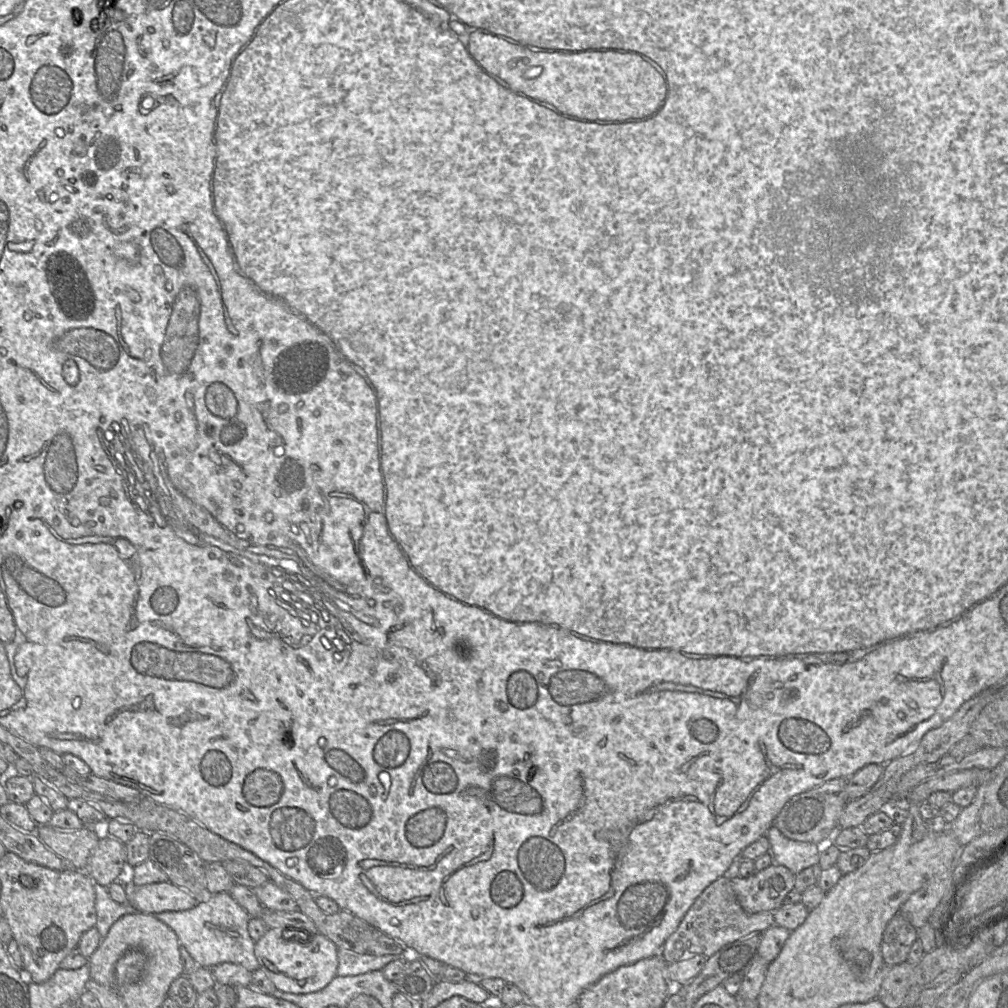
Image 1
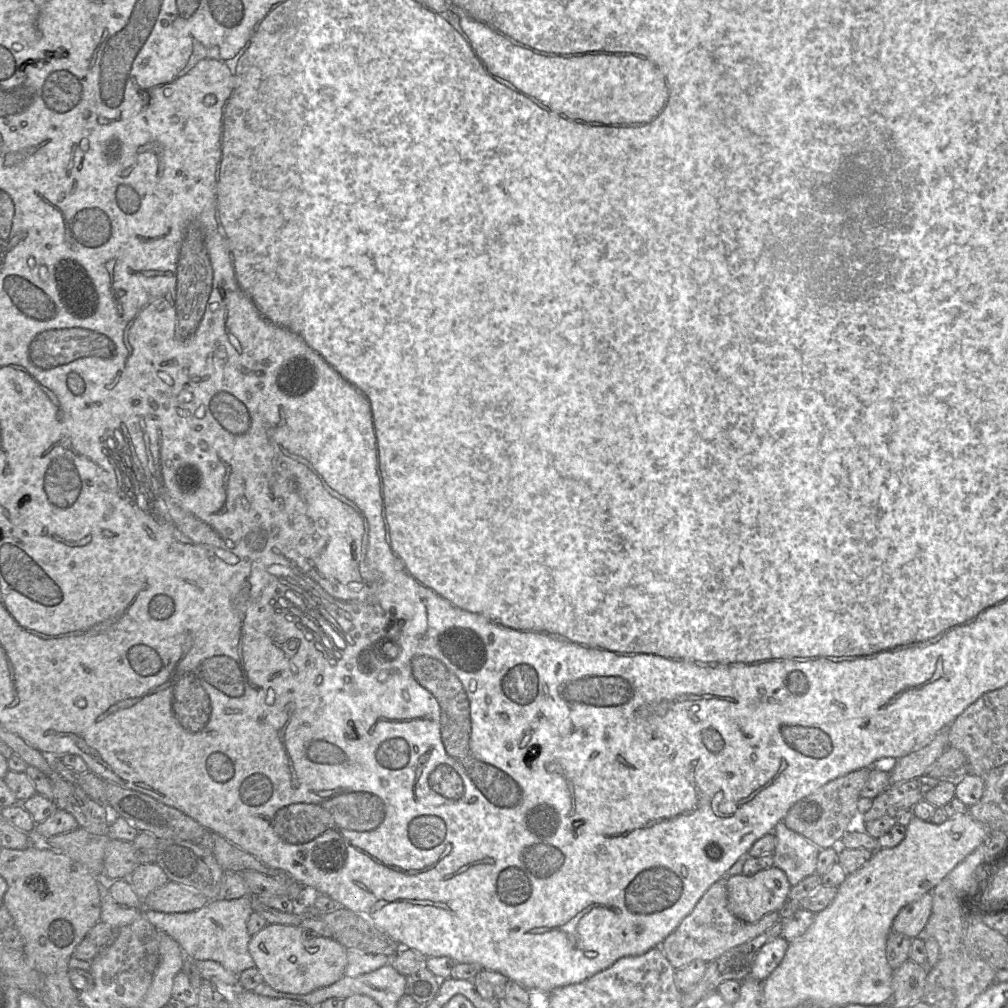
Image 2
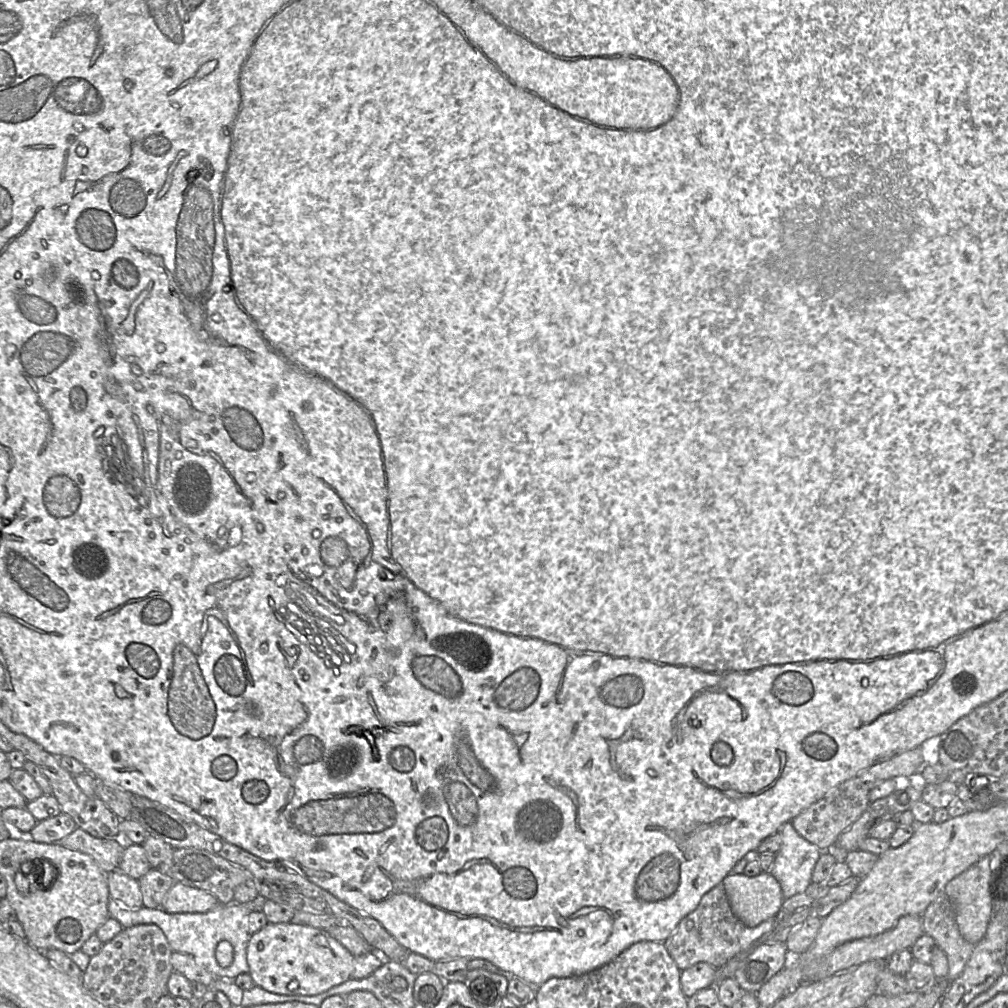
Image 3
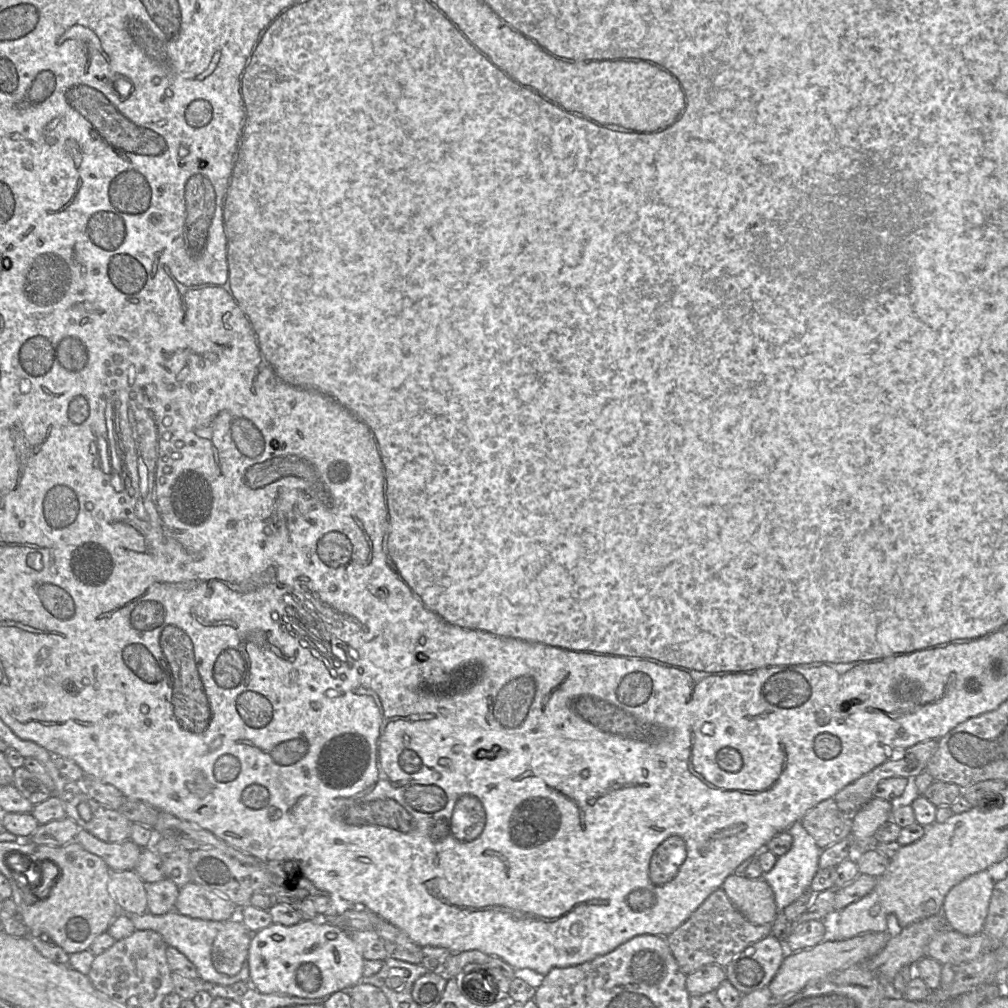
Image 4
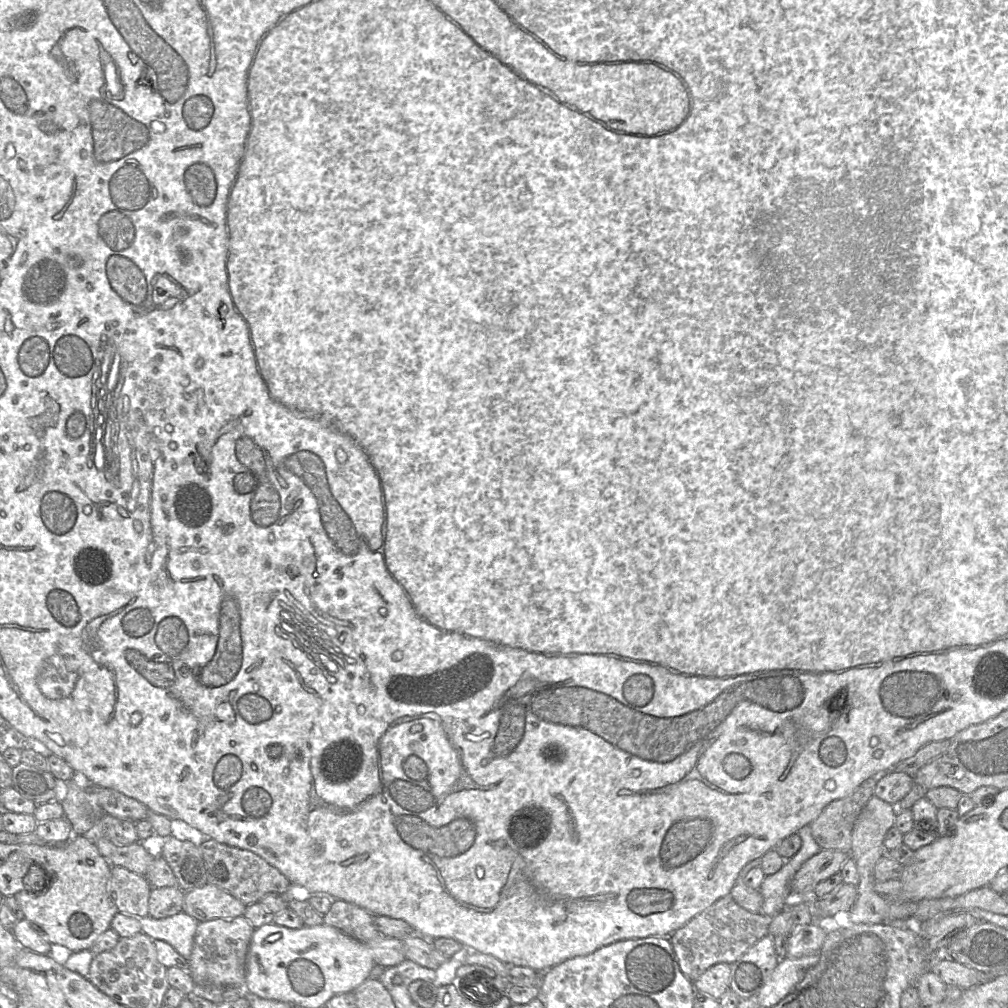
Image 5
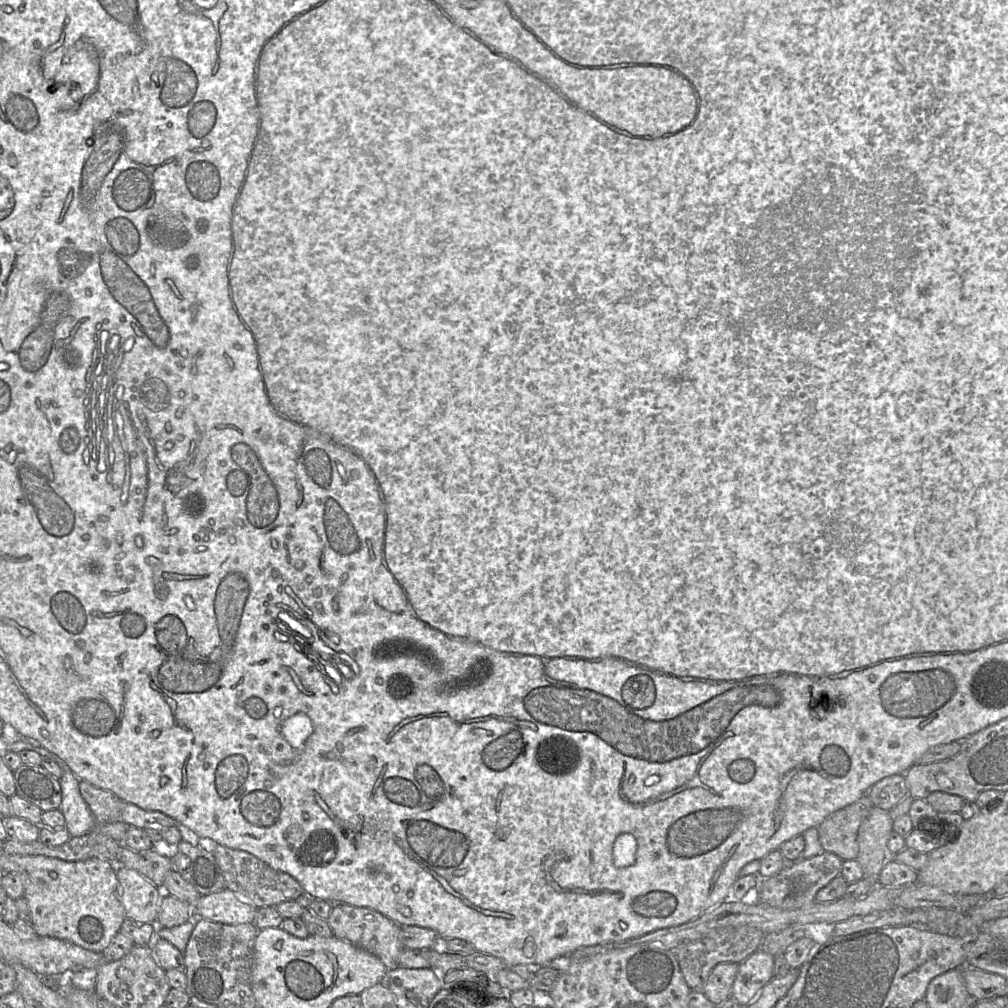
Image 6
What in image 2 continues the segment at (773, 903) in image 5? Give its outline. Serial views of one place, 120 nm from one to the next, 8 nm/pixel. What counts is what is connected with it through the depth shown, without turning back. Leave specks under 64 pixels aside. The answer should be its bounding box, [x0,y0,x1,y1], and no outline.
[773,821,820,886]

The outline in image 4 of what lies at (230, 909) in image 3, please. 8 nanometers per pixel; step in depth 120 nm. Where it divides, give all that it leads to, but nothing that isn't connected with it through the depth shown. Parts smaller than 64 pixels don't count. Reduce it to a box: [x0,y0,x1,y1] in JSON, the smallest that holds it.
[128,910,249,986]

